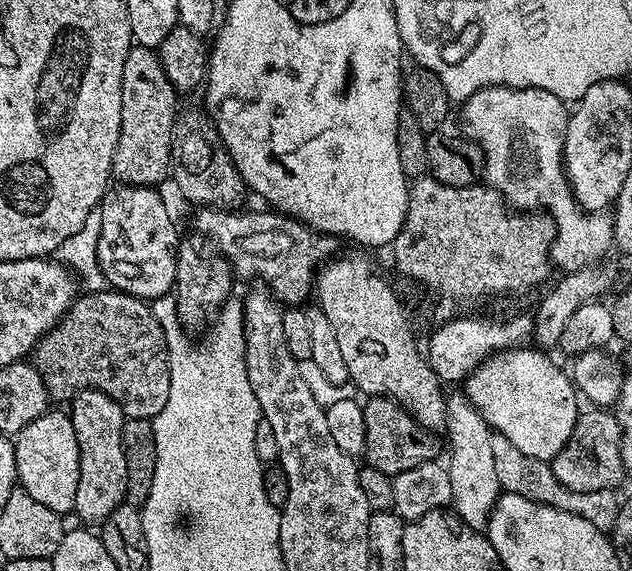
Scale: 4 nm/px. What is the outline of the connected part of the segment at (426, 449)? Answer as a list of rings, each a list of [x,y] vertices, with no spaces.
[[[368,396],[362,402],[362,407],[365,419],[365,447],[362,456],[366,464],[377,467],[377,471],[385,471],[385,475],[393,478],[401,471],[421,467],[421,463],[429,463],[440,456],[439,441],[435,438],[438,436],[417,423],[417,419],[402,409],[392,397]]]

